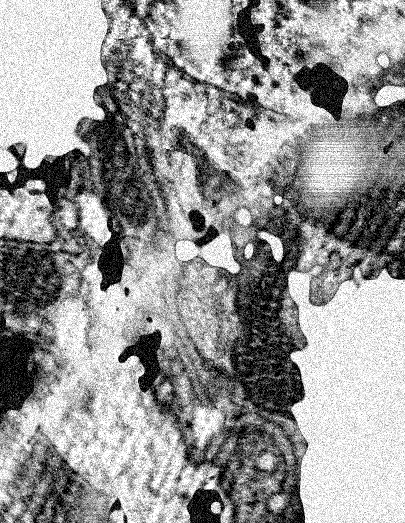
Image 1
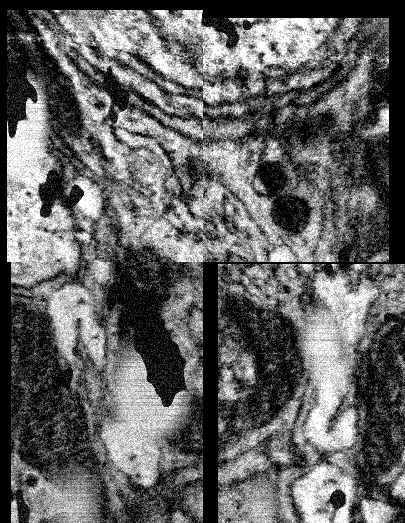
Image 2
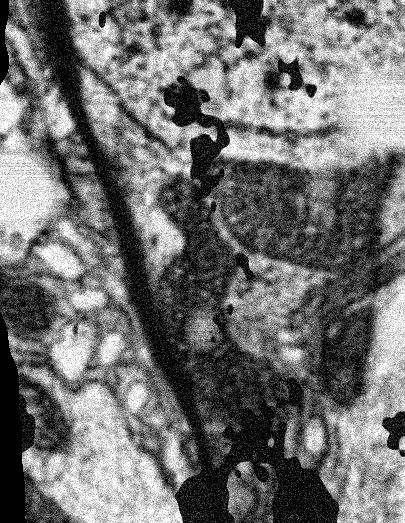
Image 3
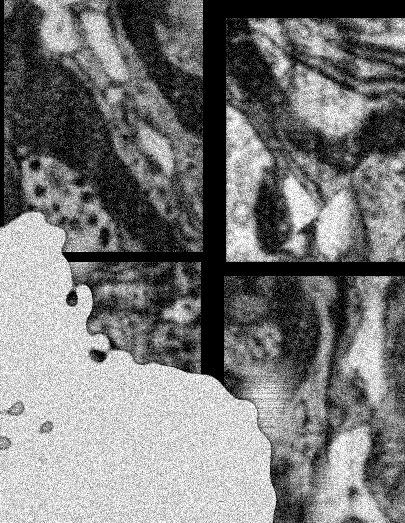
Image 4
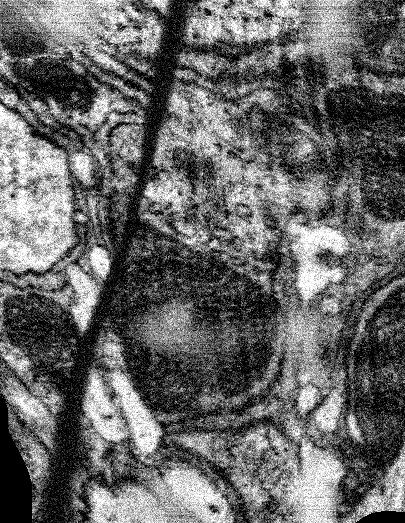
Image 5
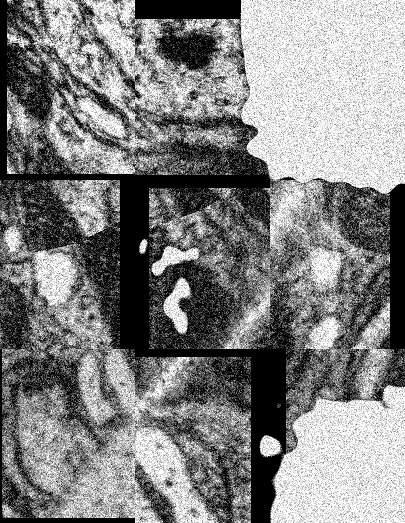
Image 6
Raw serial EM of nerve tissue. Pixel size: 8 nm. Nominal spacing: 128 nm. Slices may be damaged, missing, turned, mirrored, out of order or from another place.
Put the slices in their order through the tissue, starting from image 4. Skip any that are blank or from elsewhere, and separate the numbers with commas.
4, 2, 5, 6, 1, 3

